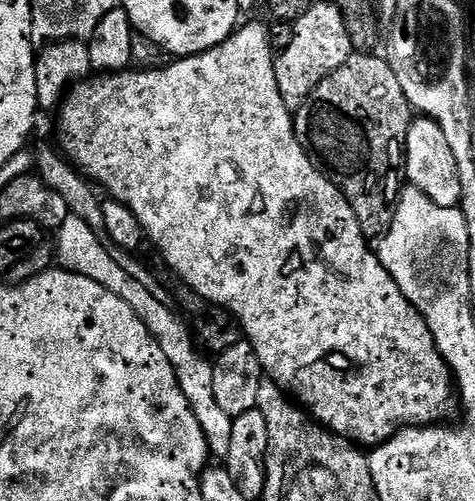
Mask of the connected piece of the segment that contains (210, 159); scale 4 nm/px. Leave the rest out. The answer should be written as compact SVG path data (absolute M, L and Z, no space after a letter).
M242 24L234 33L232 33L226 41L221 45L216 45L214 49L208 49L202 53L195 54L194 57L183 57L173 59L160 69L137 69L136 71L122 71L120 73L107 73L104 75L94 76L92 79L80 80L65 93L59 108L56 110L57 115L57 141L60 152L90 182L102 185L106 189L108 196L112 200L118 201L119 204L125 204L131 212L134 213L135 219L141 224L141 229L144 236L150 241L153 240L153 245L158 249L160 260L163 260L168 265L168 268L176 275L184 284L189 285L202 297L206 303L213 307L225 309L233 317L236 317L240 326L241 332L247 340L253 344L255 355L259 359L264 376L275 382L282 391L290 398L296 399L303 406L306 413L317 422L318 425L325 426L331 433L336 433L337 436L345 438L347 441L352 441L358 447L376 447L382 445L384 441L390 441L397 434L399 429L407 429L410 427L420 427L423 425L435 425L446 420L445 417L449 413L449 404L454 404L455 389L451 384L451 374L449 365L441 358L441 352L437 349L435 339L431 335L431 331L427 327L427 323L415 306L399 291L399 287L395 283L395 279L391 279L391 275L387 271L387 267L381 265L381 261L377 258L376 252L371 248L370 242L361 234L359 227L359 219L355 215L355 211L351 211L351 203L347 203L347 199L341 193L340 189L325 176L324 172L315 164L312 157L309 156L304 145L301 144L295 132L295 117L291 112L290 106L285 104L283 95L279 91L279 83L275 79L275 50L269 46L269 31L263 24L261 25L245 25Z

